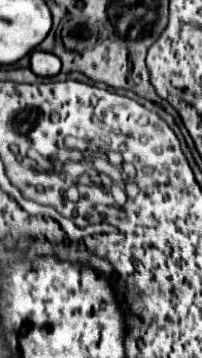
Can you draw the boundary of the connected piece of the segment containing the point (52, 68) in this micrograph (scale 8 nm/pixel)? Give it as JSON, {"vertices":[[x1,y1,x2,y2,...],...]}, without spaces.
{"vertices":[[34,50,30,54,30,68,38,76,56,76,60,72,60,58,50,52]]}

